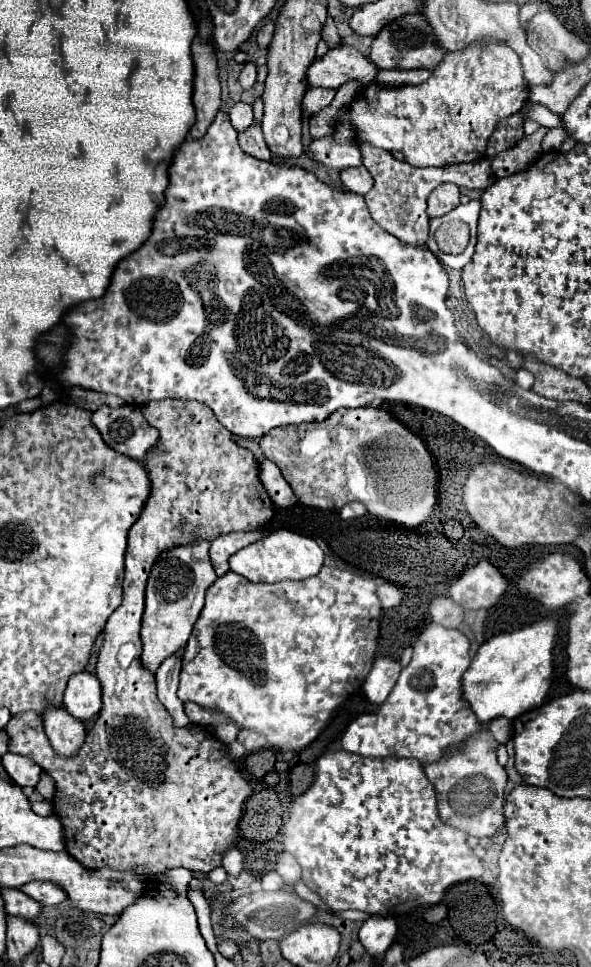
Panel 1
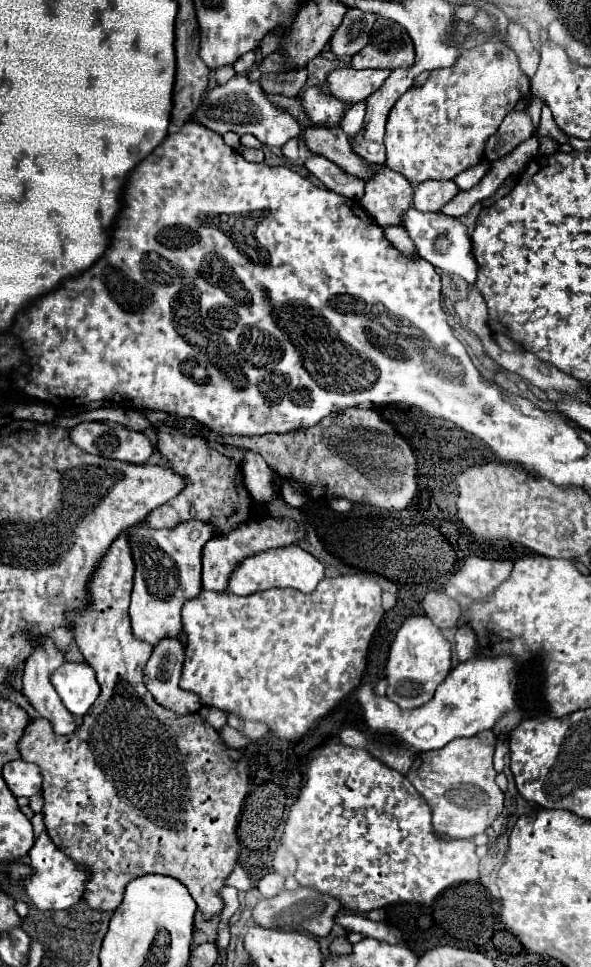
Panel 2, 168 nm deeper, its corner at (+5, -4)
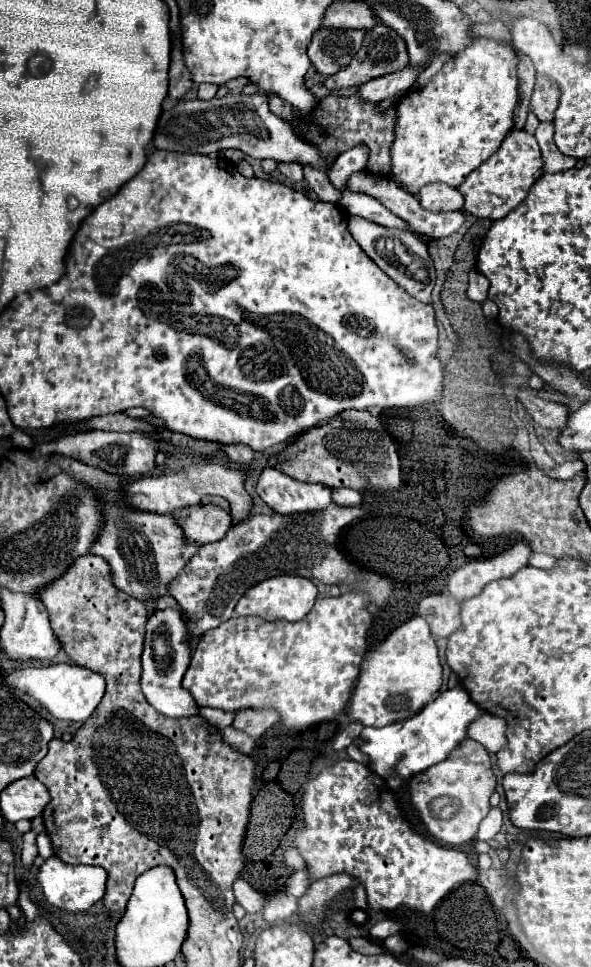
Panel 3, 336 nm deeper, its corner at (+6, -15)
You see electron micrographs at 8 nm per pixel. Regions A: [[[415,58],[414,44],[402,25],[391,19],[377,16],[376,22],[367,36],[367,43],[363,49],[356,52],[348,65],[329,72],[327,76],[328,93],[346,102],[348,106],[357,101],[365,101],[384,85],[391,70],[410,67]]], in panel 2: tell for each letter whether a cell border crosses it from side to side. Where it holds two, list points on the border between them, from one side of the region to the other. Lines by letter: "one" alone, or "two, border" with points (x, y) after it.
A: two, border (347, 65), (359, 69), (388, 68), (390, 70)

